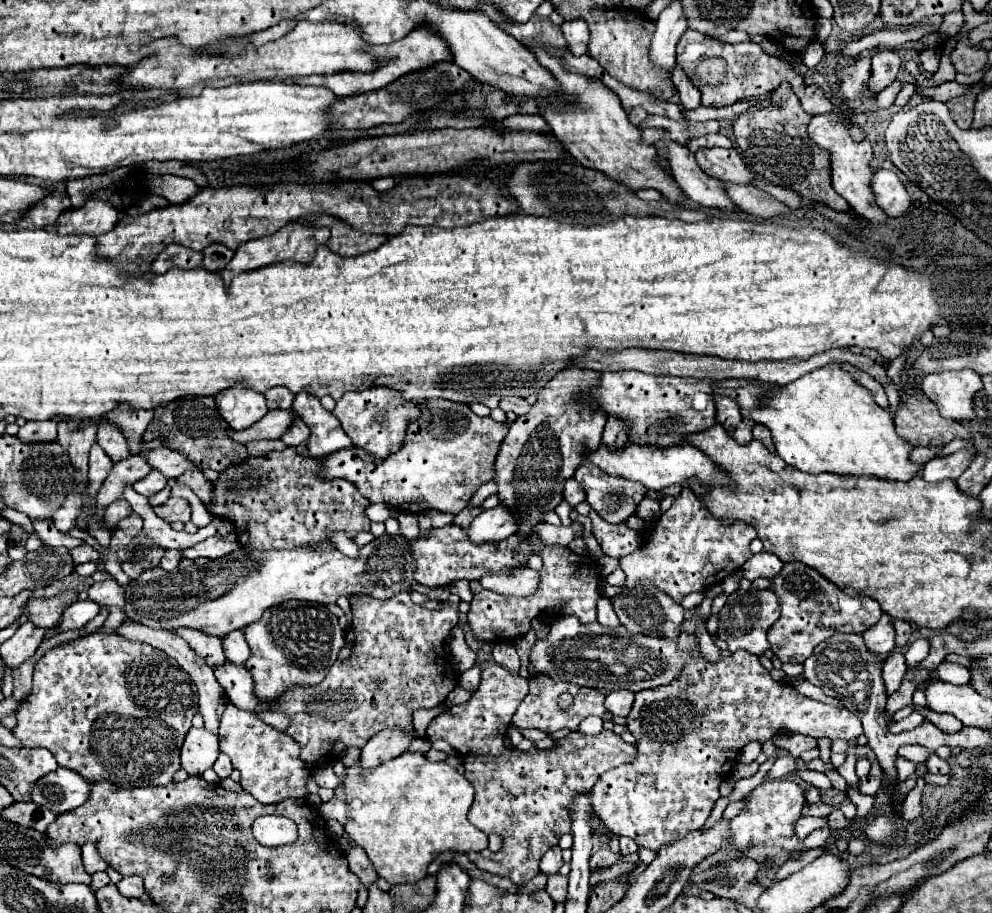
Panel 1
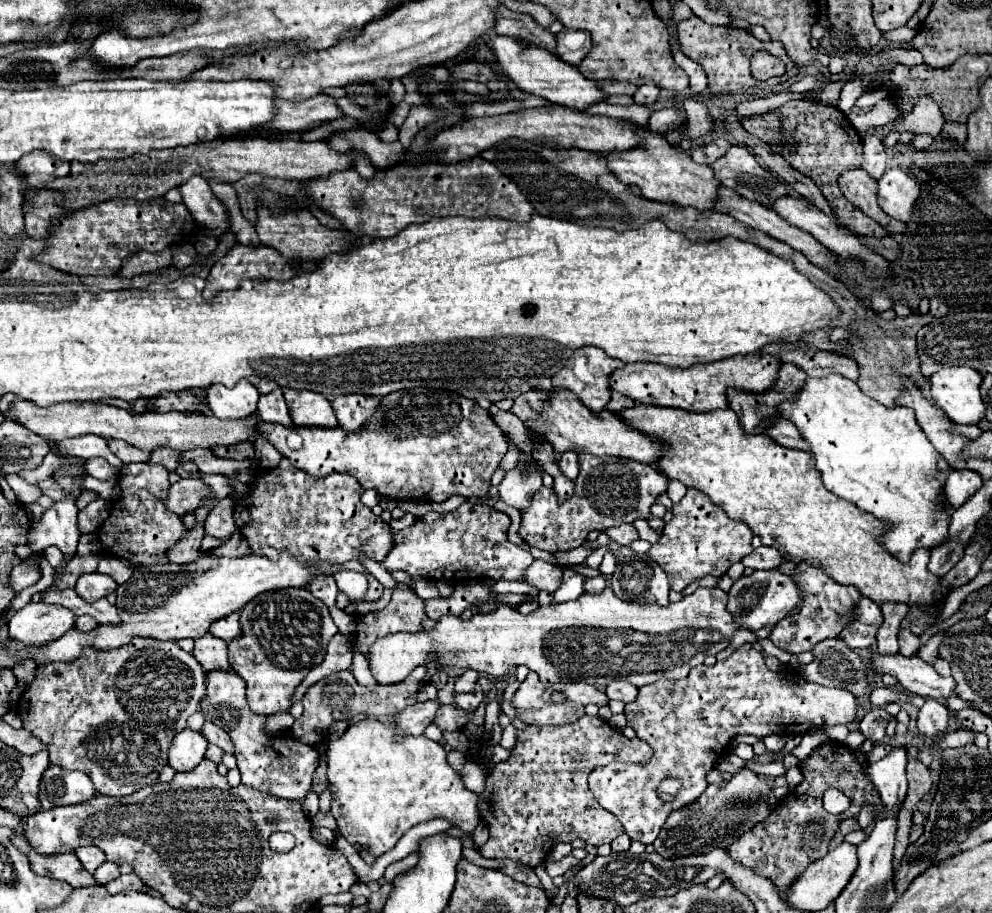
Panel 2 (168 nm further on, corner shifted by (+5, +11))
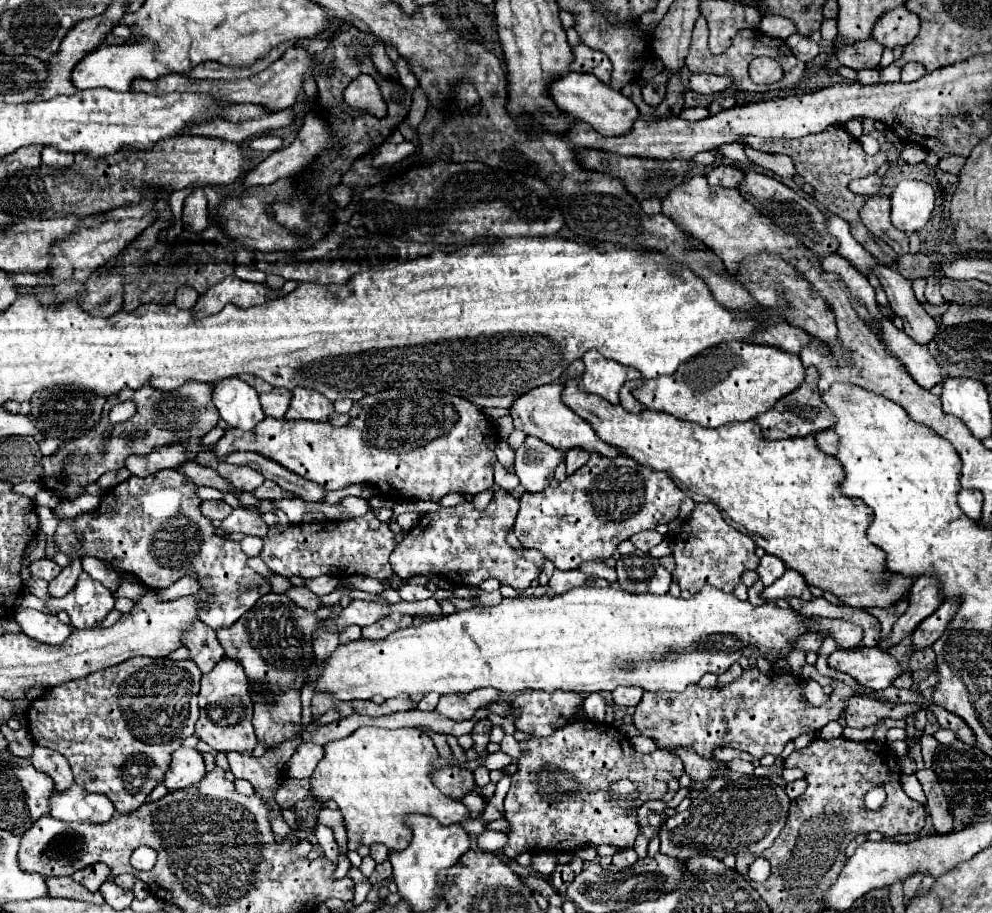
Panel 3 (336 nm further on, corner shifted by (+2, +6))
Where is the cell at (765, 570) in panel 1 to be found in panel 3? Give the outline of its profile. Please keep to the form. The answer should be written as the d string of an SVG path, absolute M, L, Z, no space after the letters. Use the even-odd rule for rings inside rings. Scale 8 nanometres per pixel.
M764 555L764 557L760 559L760 565L758 565L756 571L758 571L762 583L768 587L768 585L772 585L776 579L780 579L780 577L784 575L786 565L784 565L782 559L778 559L778 557L774 557L774 555Z

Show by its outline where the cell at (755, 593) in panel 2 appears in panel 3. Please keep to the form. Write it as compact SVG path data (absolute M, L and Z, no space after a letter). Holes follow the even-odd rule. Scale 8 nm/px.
M786 569L786 573L776 583L772 583L770 587L764 589L762 597L768 601L776 601L776 599L784 599L784 597L800 597L804 601L814 599L804 577L800 573L796 573L794 569Z

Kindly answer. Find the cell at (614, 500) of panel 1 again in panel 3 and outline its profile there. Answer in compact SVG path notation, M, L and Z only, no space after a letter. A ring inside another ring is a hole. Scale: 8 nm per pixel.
M592 453L588 463L576 473L568 475L556 489L546 487L540 493L522 495L522 509L518 511L514 533L522 547L542 551L556 565L556 569L570 571L578 569L584 561L606 561L612 557L616 547L634 533L654 529L658 523L674 521L678 517L682 499L684 493L670 481L666 473L648 469L626 455L600 457L600 453Z

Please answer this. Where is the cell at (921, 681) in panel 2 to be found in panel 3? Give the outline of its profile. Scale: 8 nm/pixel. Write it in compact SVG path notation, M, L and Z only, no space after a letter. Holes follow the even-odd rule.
M876 647L834 651L830 655L830 669L846 673L874 691L886 689L902 673L900 663Z

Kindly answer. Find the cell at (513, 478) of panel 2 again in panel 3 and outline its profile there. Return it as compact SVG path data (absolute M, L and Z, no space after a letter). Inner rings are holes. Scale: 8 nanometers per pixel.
M526 437L516 451L514 471L520 477L520 485L528 493L538 493L546 489L554 479L554 469L562 461L564 453L546 445L536 437Z

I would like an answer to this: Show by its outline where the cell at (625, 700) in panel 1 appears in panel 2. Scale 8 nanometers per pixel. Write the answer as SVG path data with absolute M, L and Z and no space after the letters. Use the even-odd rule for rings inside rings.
M615 680L607 686L605 694L609 700L621 700L627 704L627 702L633 702L637 698L637 688L627 680Z

